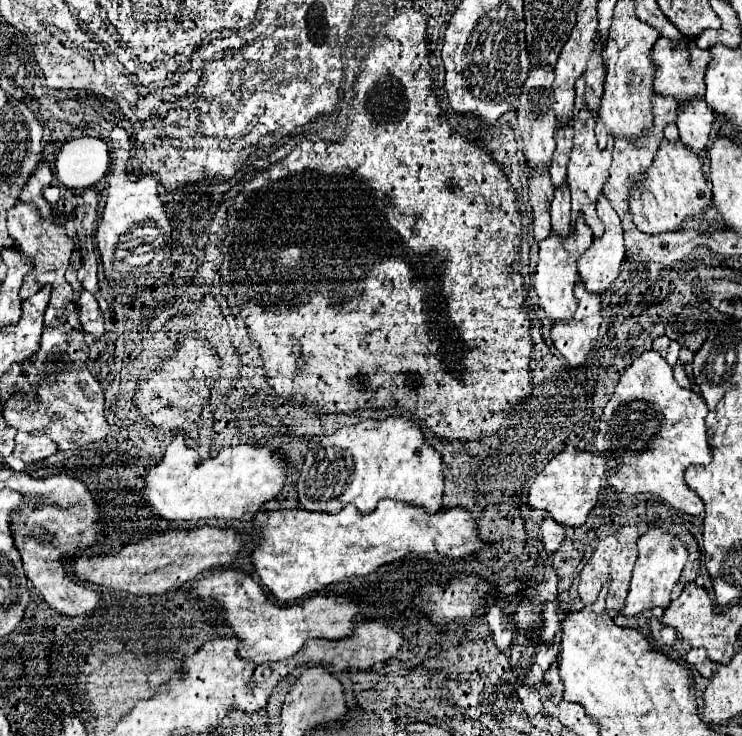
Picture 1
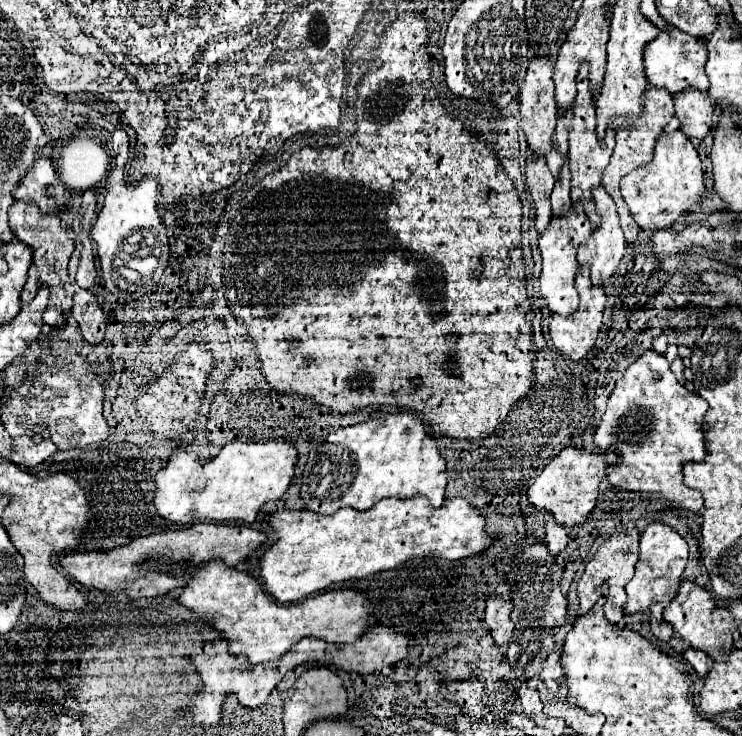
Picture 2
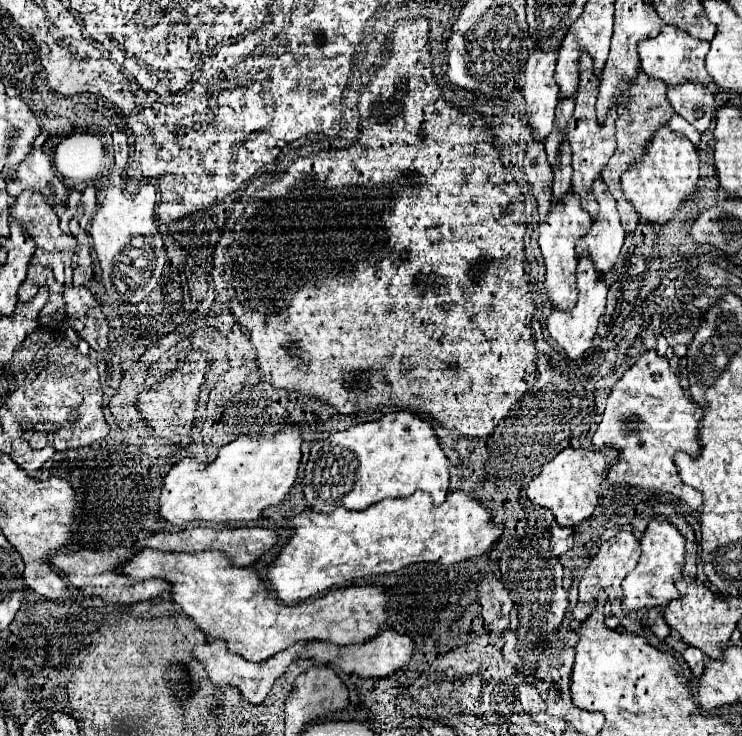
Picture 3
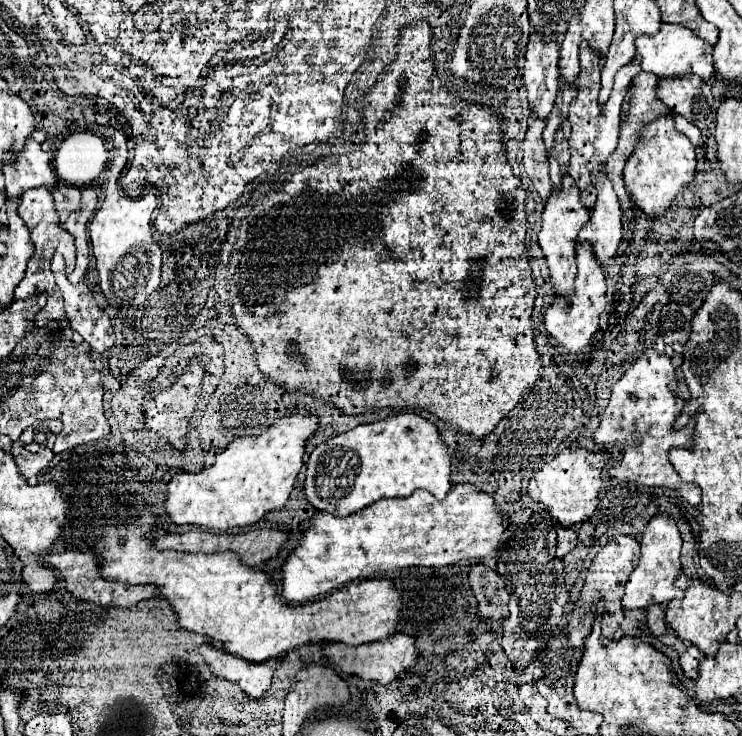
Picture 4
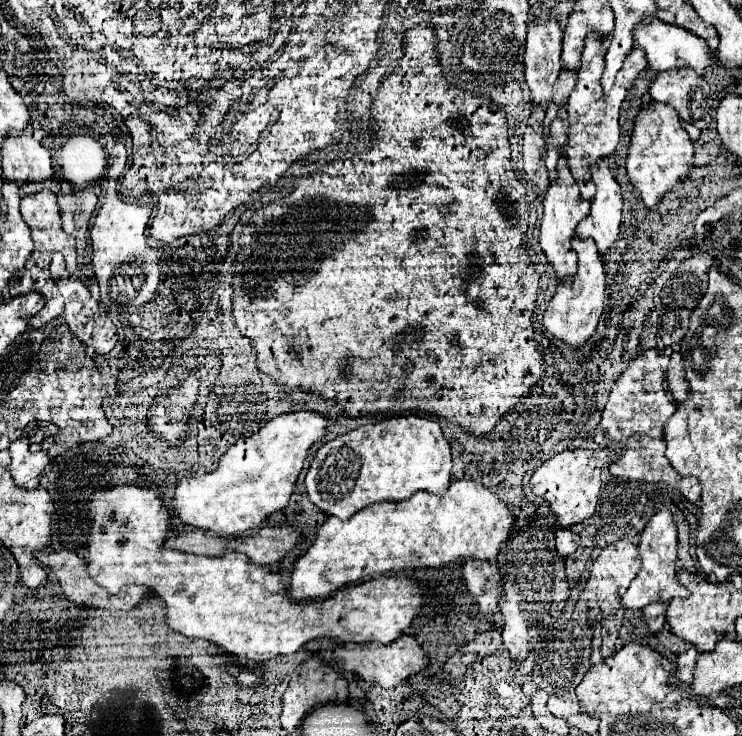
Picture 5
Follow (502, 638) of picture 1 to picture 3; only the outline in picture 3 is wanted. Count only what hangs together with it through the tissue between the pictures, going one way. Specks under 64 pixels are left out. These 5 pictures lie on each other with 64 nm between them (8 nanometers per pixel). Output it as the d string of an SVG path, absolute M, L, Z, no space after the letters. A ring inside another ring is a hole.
M494 574L478 578L478 600L482 606L482 618L486 620L490 632L500 636L508 628L508 614L512 608L512 600L500 578Z

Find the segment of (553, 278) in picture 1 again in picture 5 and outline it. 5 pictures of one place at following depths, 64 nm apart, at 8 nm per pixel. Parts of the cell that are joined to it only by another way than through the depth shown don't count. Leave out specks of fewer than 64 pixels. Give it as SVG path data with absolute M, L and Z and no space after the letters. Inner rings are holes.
M560 154L558 158L558 166L556 166L556 180L550 182L546 196L544 196L544 218L540 224L540 248L546 254L546 258L550 260L550 264L556 270L558 280L570 280L576 274L576 254L572 250L572 236L574 230L578 226L580 220L584 220L590 212L590 202L584 200L580 196L578 184L574 182L570 168L568 168L568 160L564 154Z

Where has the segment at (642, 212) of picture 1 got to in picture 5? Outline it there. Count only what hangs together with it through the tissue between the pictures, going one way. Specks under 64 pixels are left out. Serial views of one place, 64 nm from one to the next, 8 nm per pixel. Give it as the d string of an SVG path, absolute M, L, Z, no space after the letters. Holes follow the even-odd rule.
M648 102L634 118L634 130L628 146L626 170L630 182L640 192L646 208L654 208L666 192L670 192L692 168L692 142L686 130L680 126L678 112L662 102Z

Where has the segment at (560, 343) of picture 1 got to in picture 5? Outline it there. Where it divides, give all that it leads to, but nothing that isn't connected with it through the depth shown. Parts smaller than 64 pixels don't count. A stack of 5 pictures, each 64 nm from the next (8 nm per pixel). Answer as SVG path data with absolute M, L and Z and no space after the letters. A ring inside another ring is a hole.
M574 236L572 248L578 256L576 276L570 282L558 282L556 294L544 312L544 326L555 338L575 348L578 344L584 344L596 330L596 324L604 310L606 284L604 284L602 258L596 244L592 244L592 240L580 240L578 236Z

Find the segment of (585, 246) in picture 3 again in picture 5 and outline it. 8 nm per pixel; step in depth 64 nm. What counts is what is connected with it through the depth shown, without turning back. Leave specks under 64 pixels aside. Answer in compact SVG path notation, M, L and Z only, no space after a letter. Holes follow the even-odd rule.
M608 158L598 160L592 166L592 180L596 184L596 194L592 198L590 214L576 226L580 238L594 238L600 254L618 240L618 228L622 220L622 192L620 184L612 176Z

